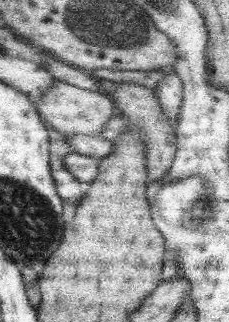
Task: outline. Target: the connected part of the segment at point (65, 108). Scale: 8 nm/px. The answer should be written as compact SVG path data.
M54 80L52 86L40 94L35 106L40 118L64 136L100 135L108 119L117 114L117 108L110 95L103 91L85 90L59 80Z

